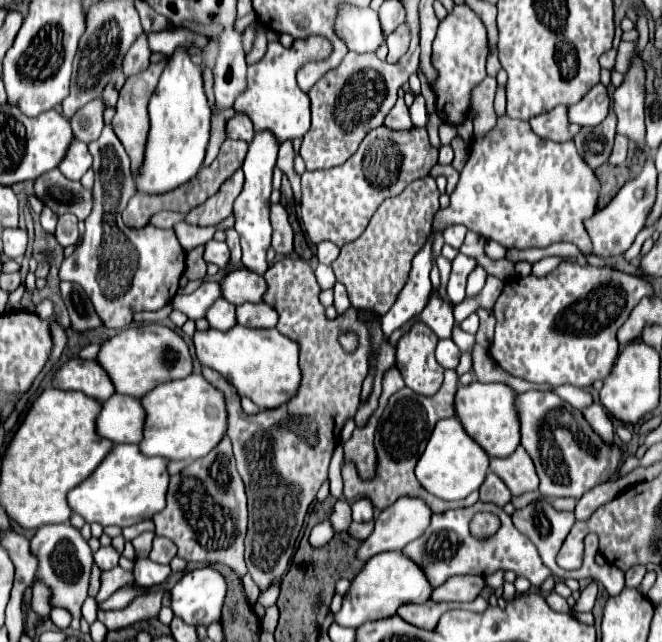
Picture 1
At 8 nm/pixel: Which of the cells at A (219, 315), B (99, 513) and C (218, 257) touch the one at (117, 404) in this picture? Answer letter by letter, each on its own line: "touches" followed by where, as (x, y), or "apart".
A: apart
B: touches (125, 444)
C: apart

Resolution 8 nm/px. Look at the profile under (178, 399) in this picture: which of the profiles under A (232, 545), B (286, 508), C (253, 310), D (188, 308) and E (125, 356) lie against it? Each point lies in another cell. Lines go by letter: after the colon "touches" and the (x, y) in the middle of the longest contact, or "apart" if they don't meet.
A: touches (208, 451)
B: touches (223, 399)
C: apart
D: apart
E: touches (165, 382)

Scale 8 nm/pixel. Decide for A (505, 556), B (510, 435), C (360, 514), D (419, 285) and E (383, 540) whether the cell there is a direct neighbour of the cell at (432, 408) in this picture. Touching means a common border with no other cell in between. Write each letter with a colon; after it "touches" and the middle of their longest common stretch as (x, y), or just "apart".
A: touches (450, 509)
B: touches (454, 401)
C: touches (365, 497)
D: apart
E: touches (410, 497)

